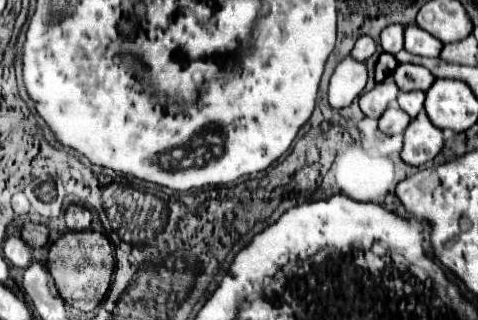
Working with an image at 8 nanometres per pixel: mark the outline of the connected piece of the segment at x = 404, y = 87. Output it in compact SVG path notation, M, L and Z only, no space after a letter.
M399 65L395 69L393 77L395 77L395 83L401 91L415 91L415 89L427 91L435 81L431 71L427 71L421 65Z

